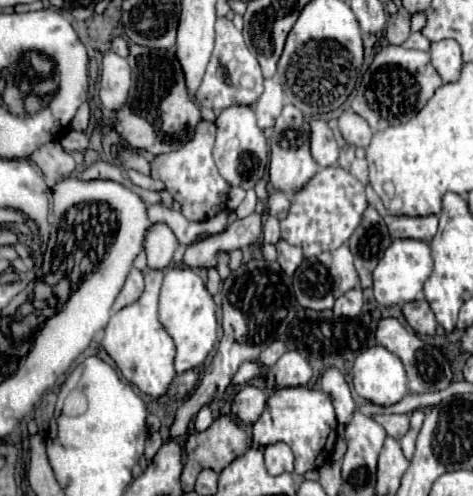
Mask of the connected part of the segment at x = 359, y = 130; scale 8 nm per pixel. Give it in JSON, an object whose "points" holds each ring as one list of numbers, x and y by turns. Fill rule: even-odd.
{"points":[[347,108,341,116,339,116,339,130,343,134,343,138,353,144,353,146,361,146,361,148,367,148,369,146,369,140,373,136,369,124,357,116,351,108]]}

